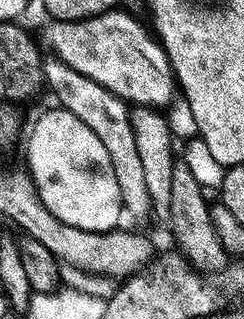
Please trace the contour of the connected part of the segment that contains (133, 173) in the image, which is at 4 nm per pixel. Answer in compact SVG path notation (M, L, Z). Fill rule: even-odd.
M55 57L44 60L44 82L47 90L52 90L56 94L56 99L60 102L57 104L63 110L74 113L74 117L78 117L78 121L82 121L82 125L86 125L86 129L91 129L98 136L98 141L106 145L106 153L110 153L110 165L114 165L114 177L118 177L118 189L124 202L124 215L144 219L148 214L153 214L152 198L150 189L146 186L142 157L138 154L138 141L134 137L129 104L114 92L107 91L90 78L76 73L74 69Z

